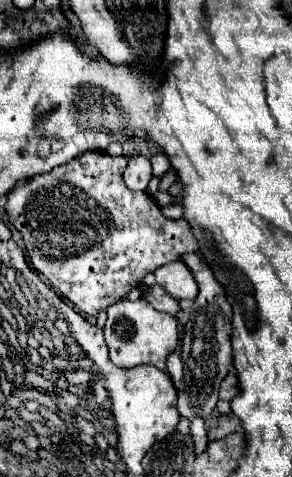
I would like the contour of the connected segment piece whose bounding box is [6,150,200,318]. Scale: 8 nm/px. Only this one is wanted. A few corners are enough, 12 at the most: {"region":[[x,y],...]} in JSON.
{"region":[[84,152],[16,186],[34,270],[88,318],[200,248]]}

